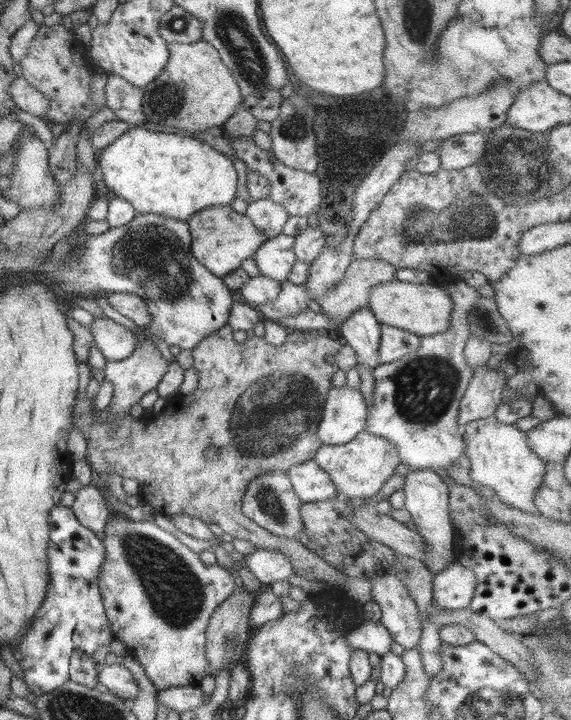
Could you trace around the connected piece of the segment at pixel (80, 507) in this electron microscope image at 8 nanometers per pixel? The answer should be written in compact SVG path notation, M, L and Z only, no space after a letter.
M96 482L80 488L71 506L79 522L97 534L104 534L113 510L104 491Z

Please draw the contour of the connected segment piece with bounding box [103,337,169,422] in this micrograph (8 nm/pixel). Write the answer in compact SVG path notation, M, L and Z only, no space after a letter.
M144 338L142 344L133 350L133 353L121 361L106 362L104 366L104 378L109 380L114 386L114 394L111 399L109 418L112 422L120 422L124 416L130 412L134 404L140 402L140 398L152 390L158 388L162 382L162 376L168 372L169 362L162 356L152 339Z

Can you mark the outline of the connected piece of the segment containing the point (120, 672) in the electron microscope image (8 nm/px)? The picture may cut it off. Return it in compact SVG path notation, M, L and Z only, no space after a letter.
M120 661L116 664L101 666L97 678L110 693L115 694L118 698L128 702L138 698L138 681Z

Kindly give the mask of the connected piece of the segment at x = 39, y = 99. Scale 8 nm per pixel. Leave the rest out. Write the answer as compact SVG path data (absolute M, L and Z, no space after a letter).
M18 77L12 82L9 94L17 109L26 111L35 117L46 119L49 106L48 100L44 94L38 92L23 77Z

